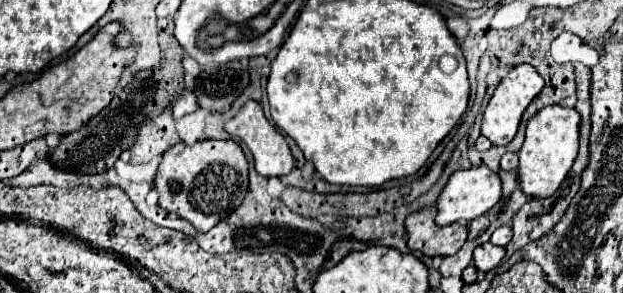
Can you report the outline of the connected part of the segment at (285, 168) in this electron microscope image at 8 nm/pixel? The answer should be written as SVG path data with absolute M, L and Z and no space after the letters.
M247 100L241 110L225 124L225 130L233 136L233 138L239 138L243 140L249 150L253 152L253 158L255 158L255 170L261 174L261 176L285 176L293 170L293 156L291 156L291 150L289 150L289 144L285 140L285 136L265 118L263 114L263 108L259 102L255 100Z

